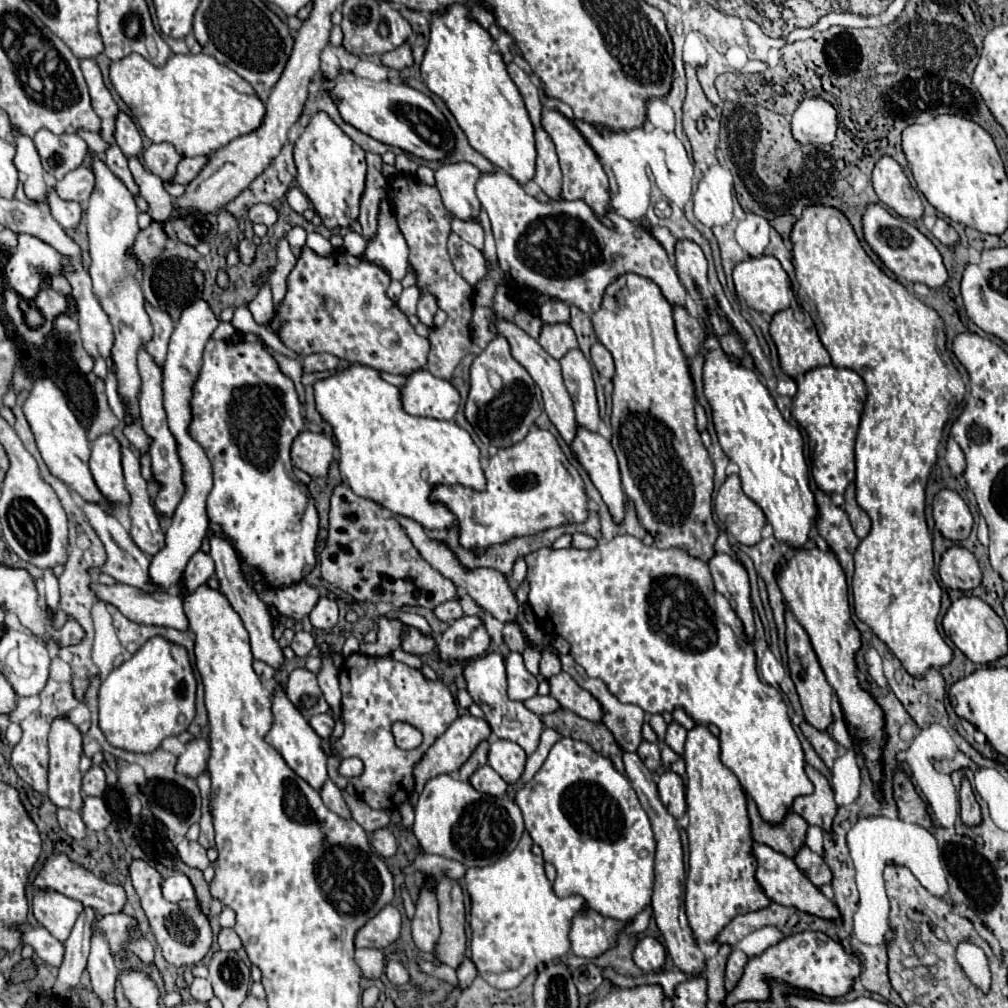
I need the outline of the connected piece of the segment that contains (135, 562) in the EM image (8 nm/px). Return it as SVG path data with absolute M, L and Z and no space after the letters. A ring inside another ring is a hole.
M85 502L83 504L83 512L85 512L89 524L93 526L93 530L103 540L105 550L107 550L107 564L99 568L91 569L91 574L94 576L100 573L111 574L121 584L129 584L129 586L135 586L135 588L141 588L141 590L157 590L157 586L153 586L149 582L149 574L147 574L149 572L149 558L137 548L137 544L131 540L129 532L117 522L117 518L111 516L109 510L105 510L105 506L93 504L93 502Z

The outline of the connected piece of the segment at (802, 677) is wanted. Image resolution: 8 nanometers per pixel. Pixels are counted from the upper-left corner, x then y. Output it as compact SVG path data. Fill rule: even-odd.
M785 608L785 642L787 642L787 666L789 666L789 676L791 680L795 682L795 688L797 688L797 694L799 694L799 700L801 700L801 706L803 706L803 714L805 714L805 720L815 726L817 730L827 730L827 726L831 724L833 716L831 716L831 698L833 698L833 688L829 686L825 674L823 674L823 668L813 652L813 646L811 646L811 640L807 636L807 632L803 630L803 626L795 620L793 612L789 608Z

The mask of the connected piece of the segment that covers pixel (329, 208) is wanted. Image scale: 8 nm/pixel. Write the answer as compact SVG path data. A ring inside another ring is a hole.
M317 112L293 144L297 182L301 192L315 206L327 228L349 226L359 218L359 200L365 188L365 152L325 112Z

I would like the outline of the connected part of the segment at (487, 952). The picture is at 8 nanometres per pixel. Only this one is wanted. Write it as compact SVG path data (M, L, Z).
M523 832L517 848L503 860L483 868L469 868L465 874L471 896L471 960L479 976L499 990L517 988L523 978L535 972L537 964L565 956L571 946L571 920L585 908L583 896L555 896L553 884L543 870L543 858L535 856L531 846L531 836Z

